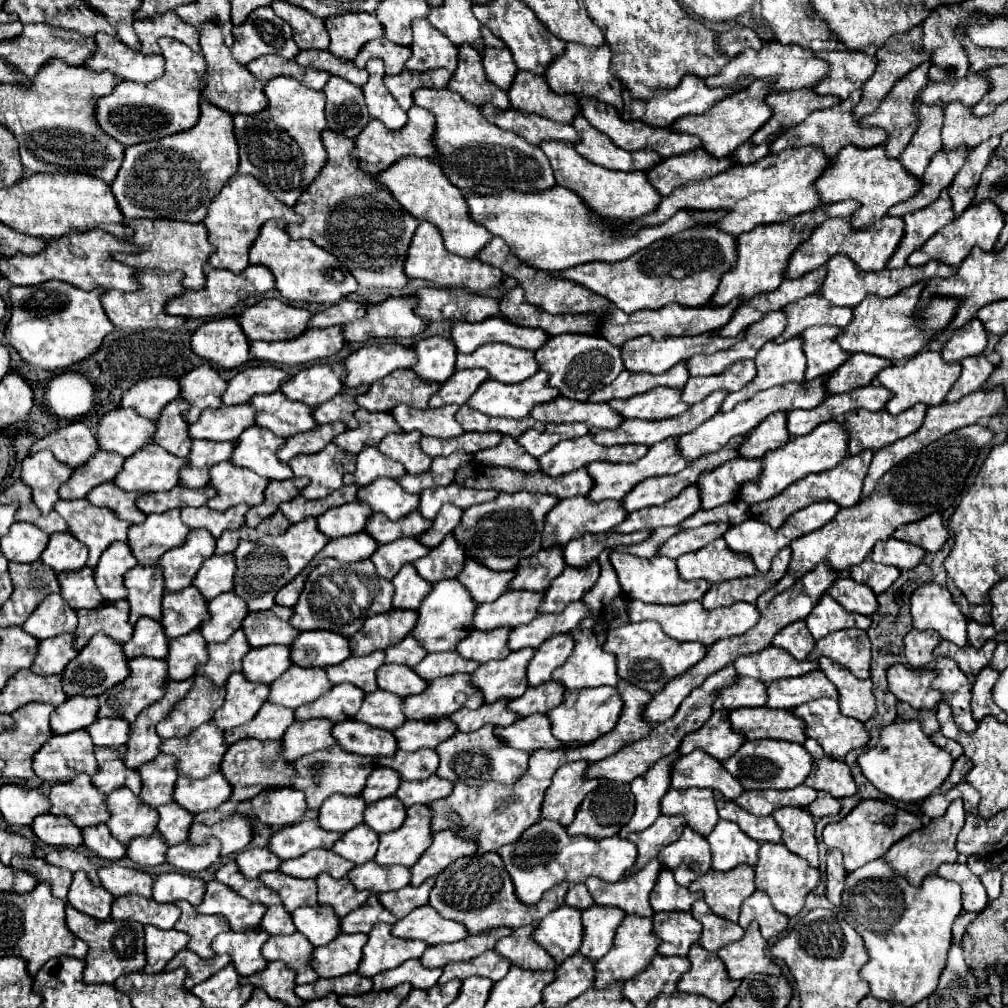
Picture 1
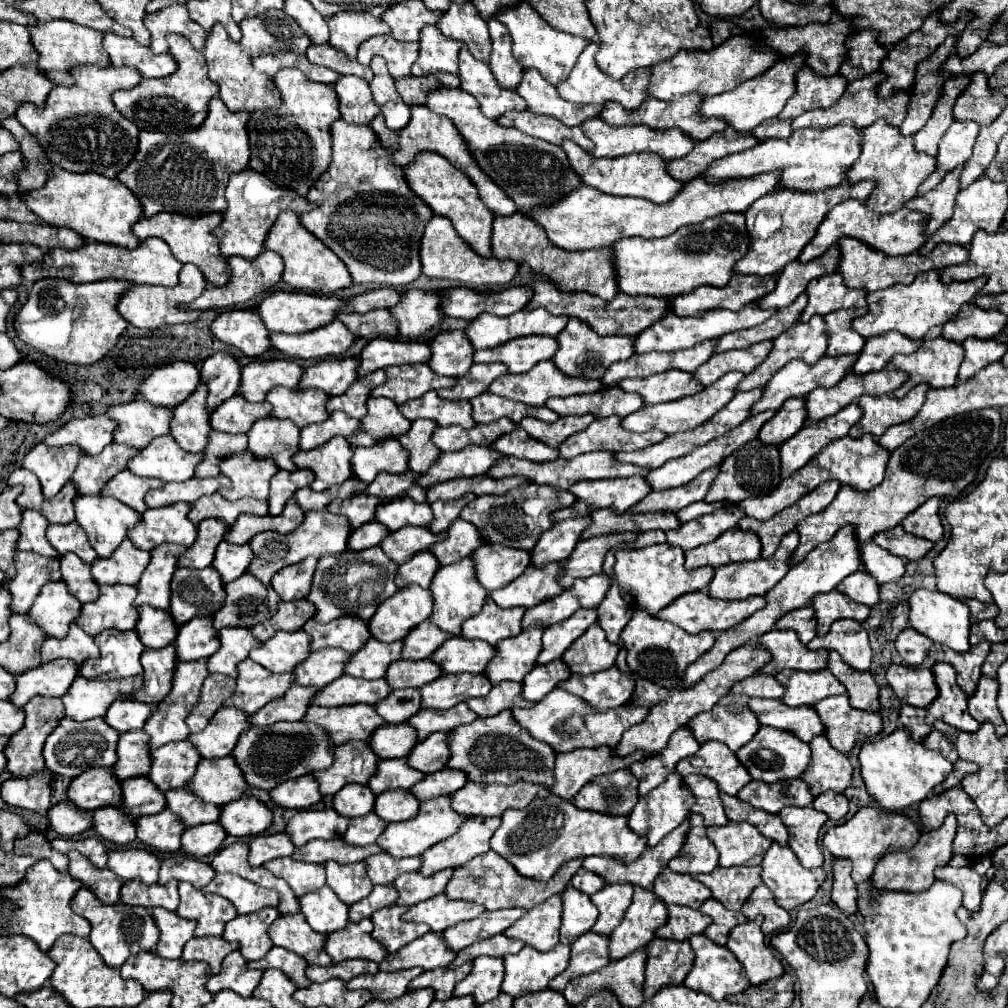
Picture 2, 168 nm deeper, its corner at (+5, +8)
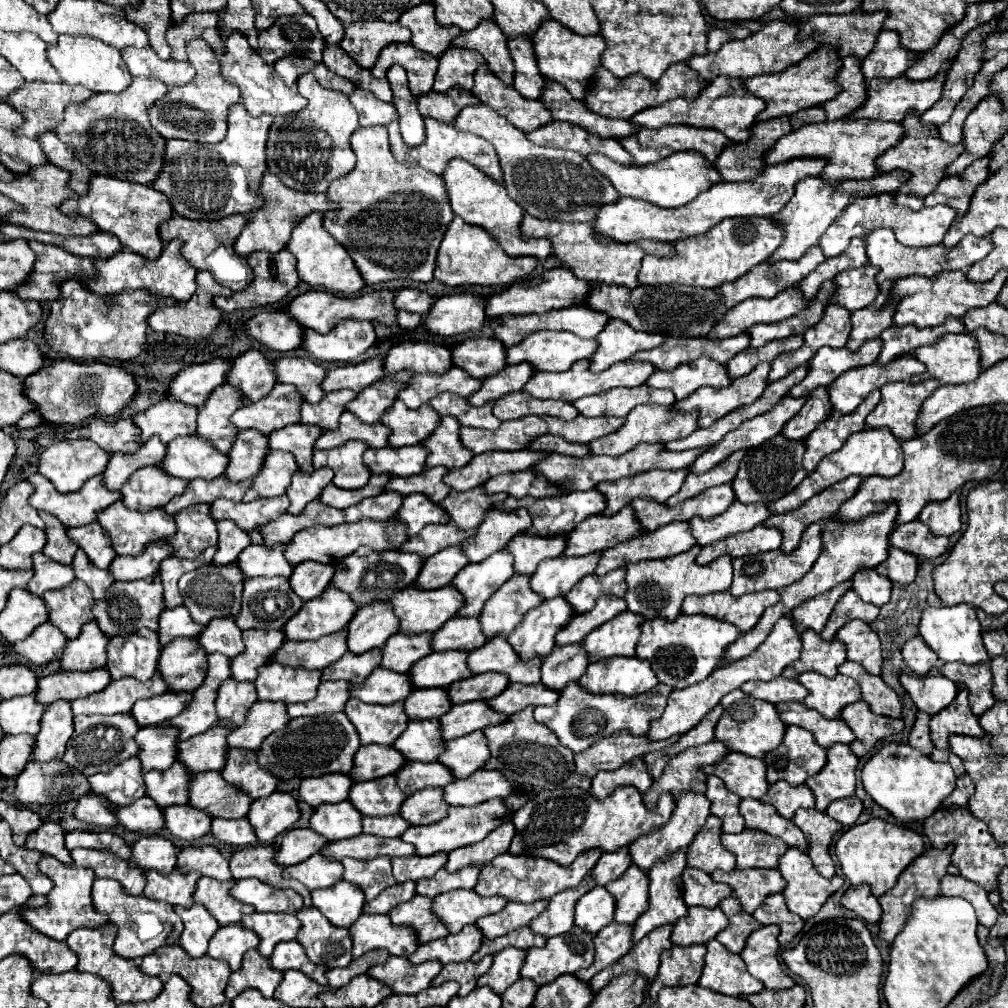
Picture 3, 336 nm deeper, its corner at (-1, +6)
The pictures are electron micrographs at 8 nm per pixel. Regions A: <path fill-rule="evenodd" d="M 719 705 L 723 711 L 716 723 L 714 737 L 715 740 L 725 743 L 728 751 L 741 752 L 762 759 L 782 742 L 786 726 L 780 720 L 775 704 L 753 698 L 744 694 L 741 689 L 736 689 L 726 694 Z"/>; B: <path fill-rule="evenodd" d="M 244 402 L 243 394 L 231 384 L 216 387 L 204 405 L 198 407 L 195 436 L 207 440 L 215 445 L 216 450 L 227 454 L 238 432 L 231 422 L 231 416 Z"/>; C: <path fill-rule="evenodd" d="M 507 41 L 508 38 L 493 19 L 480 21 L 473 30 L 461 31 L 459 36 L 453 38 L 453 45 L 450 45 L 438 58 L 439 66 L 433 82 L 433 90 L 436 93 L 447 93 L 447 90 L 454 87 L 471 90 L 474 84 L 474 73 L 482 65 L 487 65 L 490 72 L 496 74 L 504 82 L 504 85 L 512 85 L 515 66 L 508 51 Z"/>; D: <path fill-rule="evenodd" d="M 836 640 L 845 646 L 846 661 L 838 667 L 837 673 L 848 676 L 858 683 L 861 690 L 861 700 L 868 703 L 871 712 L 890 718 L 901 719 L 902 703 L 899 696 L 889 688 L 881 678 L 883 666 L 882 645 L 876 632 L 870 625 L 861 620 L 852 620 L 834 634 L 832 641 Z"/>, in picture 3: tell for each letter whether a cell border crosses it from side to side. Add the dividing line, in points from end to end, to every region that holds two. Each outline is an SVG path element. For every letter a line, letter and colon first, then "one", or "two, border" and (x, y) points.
A: one
B: one
C: two, border (453, 45), (473, 49), (483, 58), (485, 64)
D: two, border (846, 659), (857, 661), (869, 673), (880, 675)

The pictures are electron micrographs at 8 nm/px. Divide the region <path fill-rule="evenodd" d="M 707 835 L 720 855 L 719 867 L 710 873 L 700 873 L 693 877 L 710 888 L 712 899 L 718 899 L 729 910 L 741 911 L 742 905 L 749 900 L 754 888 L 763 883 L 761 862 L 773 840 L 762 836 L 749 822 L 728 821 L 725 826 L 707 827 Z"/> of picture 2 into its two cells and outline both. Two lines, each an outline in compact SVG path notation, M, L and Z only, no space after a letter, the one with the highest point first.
M731 822L725 826L707 827L707 835L720 855L719 867L761 865L773 843L749 822Z
M733 865L717 867L710 873L700 873L693 877L710 888L712 899L718 899L729 910L741 911L754 888L763 883L762 870L761 865Z

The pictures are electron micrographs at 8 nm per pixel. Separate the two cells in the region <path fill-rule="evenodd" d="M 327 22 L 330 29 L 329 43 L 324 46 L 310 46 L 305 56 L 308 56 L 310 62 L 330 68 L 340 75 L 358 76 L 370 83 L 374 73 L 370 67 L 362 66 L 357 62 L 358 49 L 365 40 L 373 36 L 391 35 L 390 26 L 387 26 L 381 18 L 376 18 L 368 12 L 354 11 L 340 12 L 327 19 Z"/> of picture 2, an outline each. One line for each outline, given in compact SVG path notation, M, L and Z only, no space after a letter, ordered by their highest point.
M345 11L327 19L330 46L344 52L349 60L357 60L359 47L373 36L391 35L384 20L368 12Z
M330 43L324 46L310 46L305 56L308 56L310 62L330 68L340 75L358 76L369 83L374 77L370 67L362 66L357 60L349 60L344 52L330 46Z

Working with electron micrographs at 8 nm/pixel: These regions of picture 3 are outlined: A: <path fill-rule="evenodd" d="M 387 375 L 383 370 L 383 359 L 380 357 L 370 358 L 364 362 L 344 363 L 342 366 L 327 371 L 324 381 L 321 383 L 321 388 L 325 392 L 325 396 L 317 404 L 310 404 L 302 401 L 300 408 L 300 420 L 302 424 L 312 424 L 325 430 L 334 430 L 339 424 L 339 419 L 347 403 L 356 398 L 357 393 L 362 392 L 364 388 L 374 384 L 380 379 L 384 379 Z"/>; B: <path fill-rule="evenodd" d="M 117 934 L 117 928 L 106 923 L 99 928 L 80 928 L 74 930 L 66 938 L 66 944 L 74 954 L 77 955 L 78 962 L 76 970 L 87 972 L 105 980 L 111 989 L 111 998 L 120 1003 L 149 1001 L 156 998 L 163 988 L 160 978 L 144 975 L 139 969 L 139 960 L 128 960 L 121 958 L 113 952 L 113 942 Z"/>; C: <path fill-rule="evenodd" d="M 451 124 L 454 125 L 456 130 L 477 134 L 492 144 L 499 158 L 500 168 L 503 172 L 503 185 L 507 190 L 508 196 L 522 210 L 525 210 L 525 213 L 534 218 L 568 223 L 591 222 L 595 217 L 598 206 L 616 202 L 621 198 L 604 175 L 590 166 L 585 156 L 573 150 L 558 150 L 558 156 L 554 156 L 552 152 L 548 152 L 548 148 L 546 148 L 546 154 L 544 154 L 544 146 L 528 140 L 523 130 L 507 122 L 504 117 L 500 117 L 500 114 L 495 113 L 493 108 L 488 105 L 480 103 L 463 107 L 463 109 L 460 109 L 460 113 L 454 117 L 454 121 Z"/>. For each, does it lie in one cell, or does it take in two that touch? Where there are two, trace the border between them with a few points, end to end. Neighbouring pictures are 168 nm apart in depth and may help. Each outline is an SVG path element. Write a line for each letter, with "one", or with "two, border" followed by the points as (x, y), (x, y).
A: two, border (325, 393), (327, 391), (347, 388), (356, 393)
B: one
C: one

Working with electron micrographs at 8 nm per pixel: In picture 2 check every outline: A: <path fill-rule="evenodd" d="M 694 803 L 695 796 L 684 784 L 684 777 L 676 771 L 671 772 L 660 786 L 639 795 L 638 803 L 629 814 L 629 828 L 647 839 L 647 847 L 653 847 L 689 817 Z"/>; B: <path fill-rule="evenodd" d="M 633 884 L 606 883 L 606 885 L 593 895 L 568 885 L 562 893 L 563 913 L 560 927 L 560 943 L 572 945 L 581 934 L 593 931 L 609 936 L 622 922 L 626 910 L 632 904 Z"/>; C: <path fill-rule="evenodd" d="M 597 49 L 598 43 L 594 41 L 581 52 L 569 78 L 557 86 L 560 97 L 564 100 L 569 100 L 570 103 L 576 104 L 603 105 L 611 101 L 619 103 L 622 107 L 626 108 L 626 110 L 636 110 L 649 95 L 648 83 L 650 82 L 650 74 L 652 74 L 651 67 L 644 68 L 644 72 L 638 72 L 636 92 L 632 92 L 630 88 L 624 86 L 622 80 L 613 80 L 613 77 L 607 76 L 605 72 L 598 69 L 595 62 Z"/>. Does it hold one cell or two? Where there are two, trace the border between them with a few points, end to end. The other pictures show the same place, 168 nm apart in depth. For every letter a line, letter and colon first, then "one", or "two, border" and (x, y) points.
A: one
B: two, border (590, 895), (591, 902), (598, 912), (591, 930)
C: one

